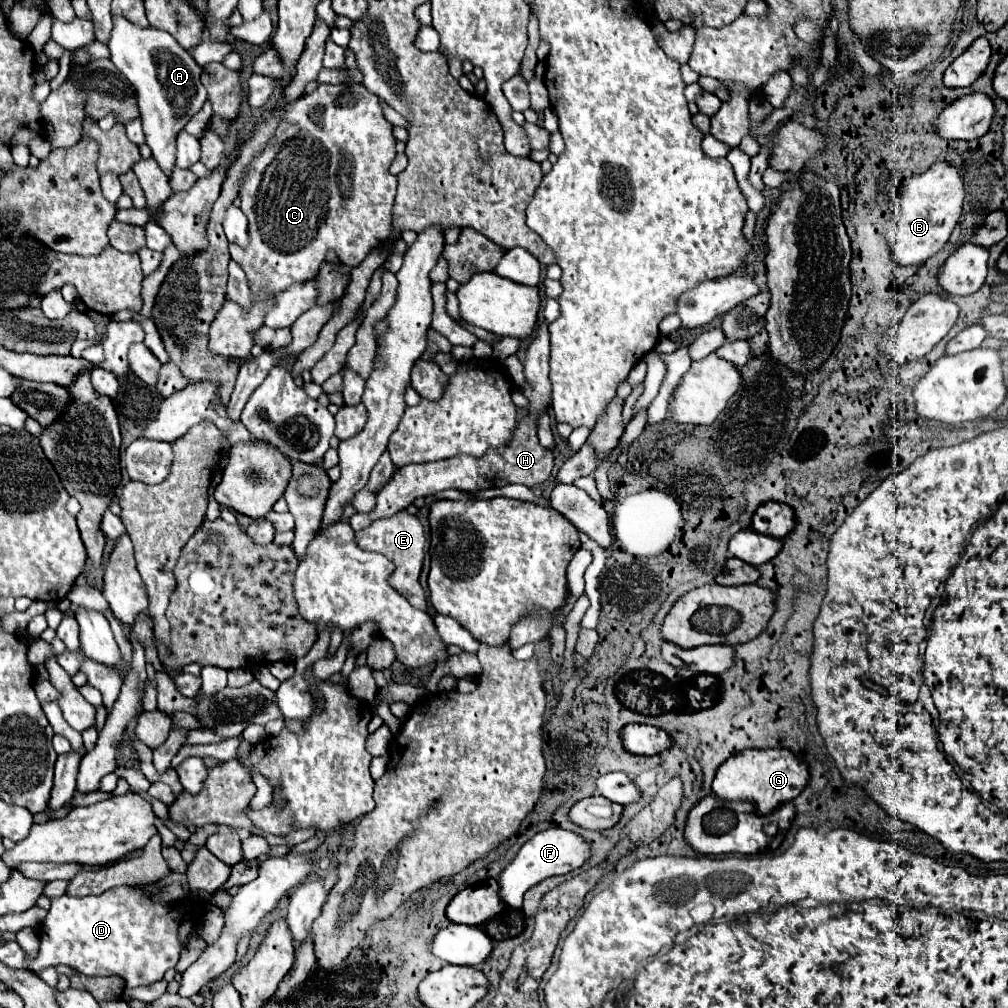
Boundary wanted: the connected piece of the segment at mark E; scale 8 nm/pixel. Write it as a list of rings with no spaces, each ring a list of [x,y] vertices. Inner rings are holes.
[[[398,511],[396,515],[392,515],[388,519],[378,519],[370,527],[366,527],[366,529],[356,533],[356,543],[362,549],[384,553],[384,555],[388,555],[390,561],[396,563],[396,571],[390,577],[392,587],[398,593],[402,593],[410,601],[412,607],[422,609],[422,611],[430,611],[430,605],[426,601],[426,593],[424,593],[424,589],[422,589],[422,585],[418,581],[420,569],[422,569],[422,561],[424,561],[424,541],[426,539],[424,539],[422,523],[414,515],[408,515],[406,511]]]

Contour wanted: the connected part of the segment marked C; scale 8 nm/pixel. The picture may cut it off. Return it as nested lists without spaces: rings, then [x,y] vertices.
[[[362,83],[318,85],[314,93],[300,97],[286,109],[286,119],[280,123],[266,149],[252,161],[252,169],[240,189],[240,209],[250,223],[250,247],[240,249],[235,243],[229,245],[232,259],[242,265],[250,279],[254,307],[248,313],[232,301],[226,301],[220,307],[220,313],[210,325],[208,351],[212,355],[226,359],[246,359],[250,355],[254,345],[252,331],[264,325],[266,305],[258,301],[260,289],[278,293],[280,289],[286,289],[286,285],[312,279],[326,261],[328,249],[334,249],[340,261],[352,269],[360,265],[372,249],[384,245],[392,235],[392,205],[398,185],[396,177],[388,171],[396,157],[394,145],[392,125],[382,113],[380,99]]]

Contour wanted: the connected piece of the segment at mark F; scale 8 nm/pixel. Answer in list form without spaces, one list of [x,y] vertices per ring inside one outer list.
[[[546,829],[538,835],[534,835],[528,843],[522,845],[522,849],[518,851],[518,855],[514,857],[514,861],[500,873],[498,883],[500,883],[500,891],[502,891],[502,899],[518,909],[522,905],[522,895],[536,883],[554,877],[554,875],[566,875],[578,867],[582,867],[588,859],[590,859],[590,845],[586,843],[584,837],[580,837],[574,831],[566,831],[566,829]]]

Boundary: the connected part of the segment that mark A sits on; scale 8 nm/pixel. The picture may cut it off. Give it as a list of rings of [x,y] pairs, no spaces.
[[[114,17],[114,29],[108,47],[112,53],[112,63],[116,63],[116,67],[126,75],[138,93],[146,145],[152,149],[152,157],[156,159],[158,167],[170,179],[176,163],[176,135],[206,101],[206,89],[200,81],[202,67],[186,49],[176,43],[176,39],[170,37],[170,33],[152,27],[140,27],[122,17]]]

